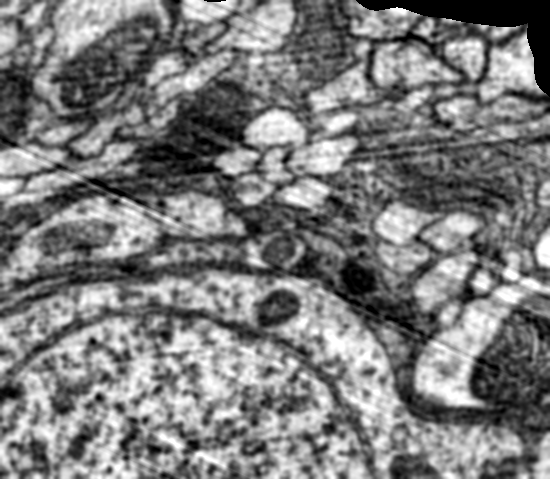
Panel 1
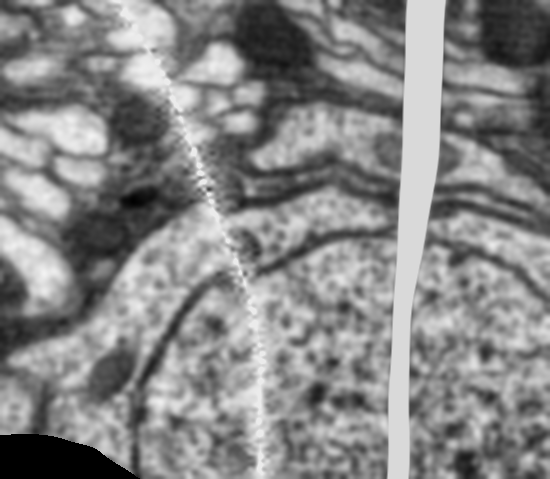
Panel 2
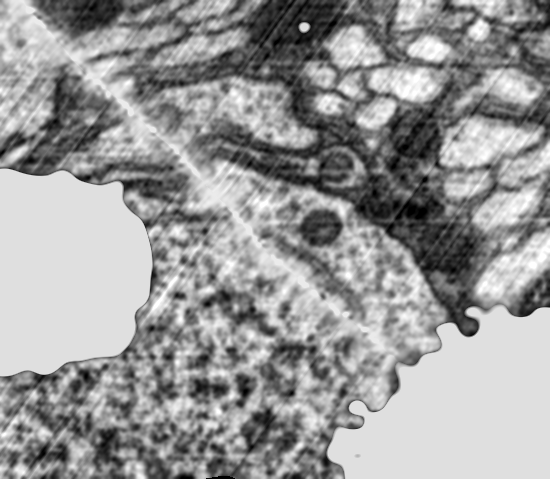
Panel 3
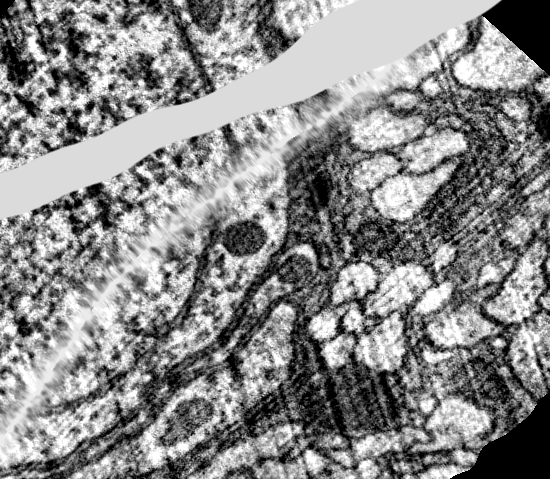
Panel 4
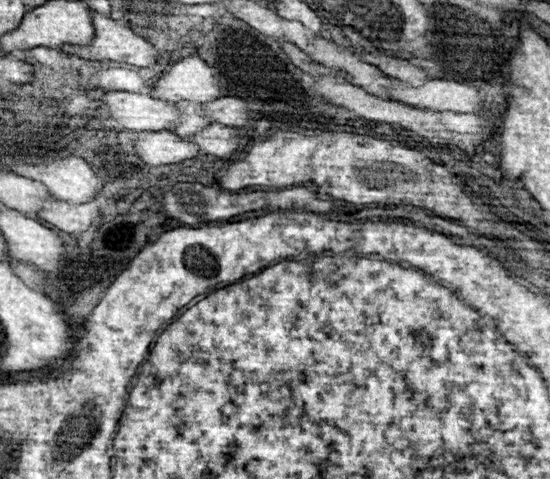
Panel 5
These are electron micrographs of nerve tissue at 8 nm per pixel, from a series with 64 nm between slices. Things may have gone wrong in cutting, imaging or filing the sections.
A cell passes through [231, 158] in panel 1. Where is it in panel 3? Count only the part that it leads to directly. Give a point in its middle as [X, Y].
[323, 77]

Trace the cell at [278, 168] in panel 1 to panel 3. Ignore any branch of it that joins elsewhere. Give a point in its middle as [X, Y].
[352, 85]

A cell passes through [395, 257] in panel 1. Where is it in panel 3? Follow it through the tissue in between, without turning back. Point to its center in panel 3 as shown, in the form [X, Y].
[459, 186]

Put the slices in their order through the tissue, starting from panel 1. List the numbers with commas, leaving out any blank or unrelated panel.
1, 5, 4, 2, 3

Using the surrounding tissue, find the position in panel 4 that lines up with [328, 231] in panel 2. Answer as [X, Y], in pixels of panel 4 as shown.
[191, 314]

